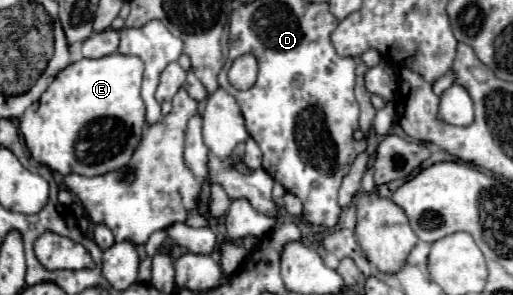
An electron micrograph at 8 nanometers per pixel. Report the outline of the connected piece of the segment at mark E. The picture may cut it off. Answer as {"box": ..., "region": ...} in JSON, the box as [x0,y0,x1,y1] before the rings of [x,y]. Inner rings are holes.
{"box":[20,53,146,177],"region":[[[112,53],[100,59],[80,59],[62,69],[50,83],[50,87],[42,93],[42,97],[34,105],[30,105],[20,119],[20,133],[24,135],[30,155],[38,163],[48,165],[60,175],[78,173],[86,177],[96,177],[126,165],[130,161],[130,155],[138,147],[146,125],[146,111],[140,97],[142,73],[144,63],[138,57],[120,53]]]}

